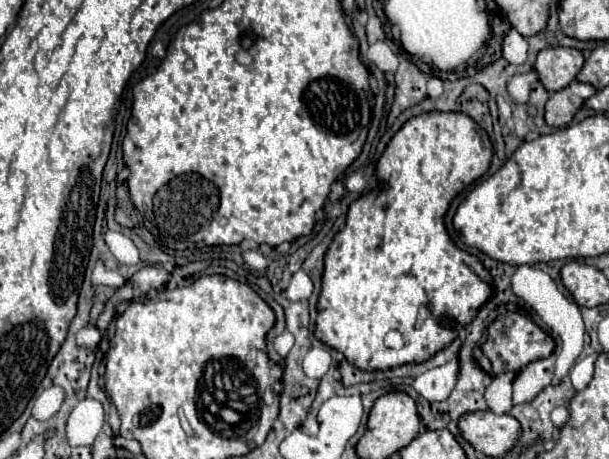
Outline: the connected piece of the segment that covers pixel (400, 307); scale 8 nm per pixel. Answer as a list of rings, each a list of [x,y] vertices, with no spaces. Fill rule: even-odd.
[[[429,111],[427,115],[417,115],[417,117],[411,117],[409,121],[403,123],[403,127],[391,137],[391,141],[387,143],[385,151],[381,153],[381,157],[377,161],[375,175],[377,175],[377,181],[381,185],[377,189],[367,191],[365,195],[361,195],[359,199],[355,199],[349,205],[345,227],[333,237],[333,241],[331,241],[327,253],[325,253],[325,273],[323,273],[323,285],[321,285],[321,293],[319,293],[319,301],[317,301],[319,313],[317,313],[317,321],[315,321],[315,337],[319,341],[323,341],[325,345],[341,351],[351,365],[355,365],[359,369],[365,369],[365,371],[377,371],[377,369],[393,369],[393,367],[399,367],[399,365],[405,365],[405,363],[423,363],[431,355],[435,355],[443,347],[447,347],[457,337],[457,331],[461,327],[465,327],[477,315],[479,307],[491,297],[491,277],[485,271],[485,267],[479,263],[477,257],[473,257],[473,255],[455,247],[455,243],[447,235],[443,215],[447,213],[451,199],[459,191],[463,191],[463,187],[467,187],[469,183],[477,181],[479,177],[483,177],[487,173],[489,163],[491,163],[491,155],[493,155],[493,145],[489,141],[487,131],[483,131],[469,115],[459,115],[457,111]],[[391,329],[397,329],[397,331],[403,333],[405,345],[401,349],[385,347],[383,337]]]

